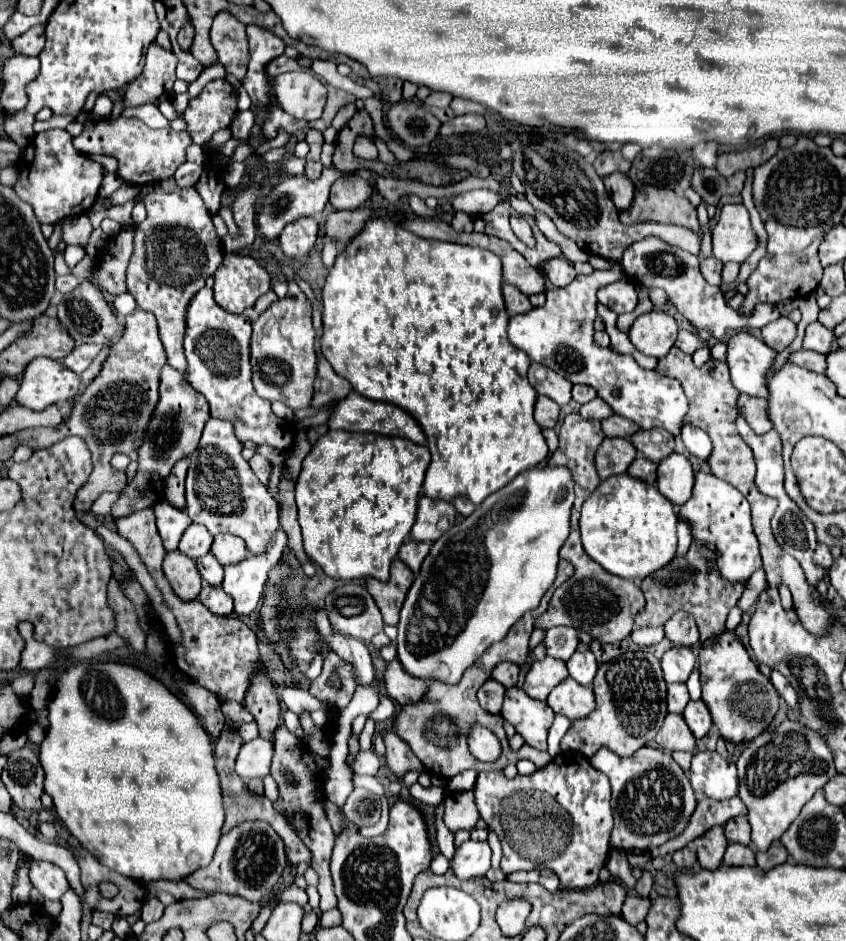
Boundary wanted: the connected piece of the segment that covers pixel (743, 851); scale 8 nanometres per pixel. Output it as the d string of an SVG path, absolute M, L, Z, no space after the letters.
M728 844L726 854L724 854L724 864L728 864L728 866L756 866L754 852L750 846Z

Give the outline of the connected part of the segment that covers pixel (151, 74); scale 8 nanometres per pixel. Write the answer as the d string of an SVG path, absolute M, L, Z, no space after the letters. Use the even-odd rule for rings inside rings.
M152 42L146 52L146 64L142 74L128 84L126 88L126 106L142 106L142 104L160 104L166 86L168 86L168 100L174 96L172 84L176 80L176 64L178 58L172 50L164 50L160 44Z

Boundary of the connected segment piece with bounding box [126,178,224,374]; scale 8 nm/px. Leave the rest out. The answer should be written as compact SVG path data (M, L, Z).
M168 178L156 182L154 188L143 186L135 200L140 203L143 199L148 218L136 228L134 252L126 270L126 286L136 298L136 304L156 316L160 338L168 354L168 364L186 374L188 362L182 348L186 306L204 286L204 276L214 274L222 264L224 252L220 246L220 236L212 224L212 216L194 188L182 188L174 178Z

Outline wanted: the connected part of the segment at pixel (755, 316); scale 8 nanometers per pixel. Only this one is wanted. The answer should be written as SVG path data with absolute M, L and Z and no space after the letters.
M646 238L636 242L634 246L626 248L626 254L620 262L624 266L626 276L644 286L644 288L662 288L668 292L670 300L674 302L676 310L688 320L692 322L696 328L708 330L716 340L724 342L728 340L732 334L738 332L748 332L754 328L762 328L768 322L774 322L780 318L780 312L776 306L772 304L756 304L756 308L750 314L740 314L734 312L728 304L726 298L722 296L718 286L712 286L704 280L700 268L698 268L698 258L694 254L686 254L684 250L678 250L674 246L666 246L666 242L658 240L658 238Z

